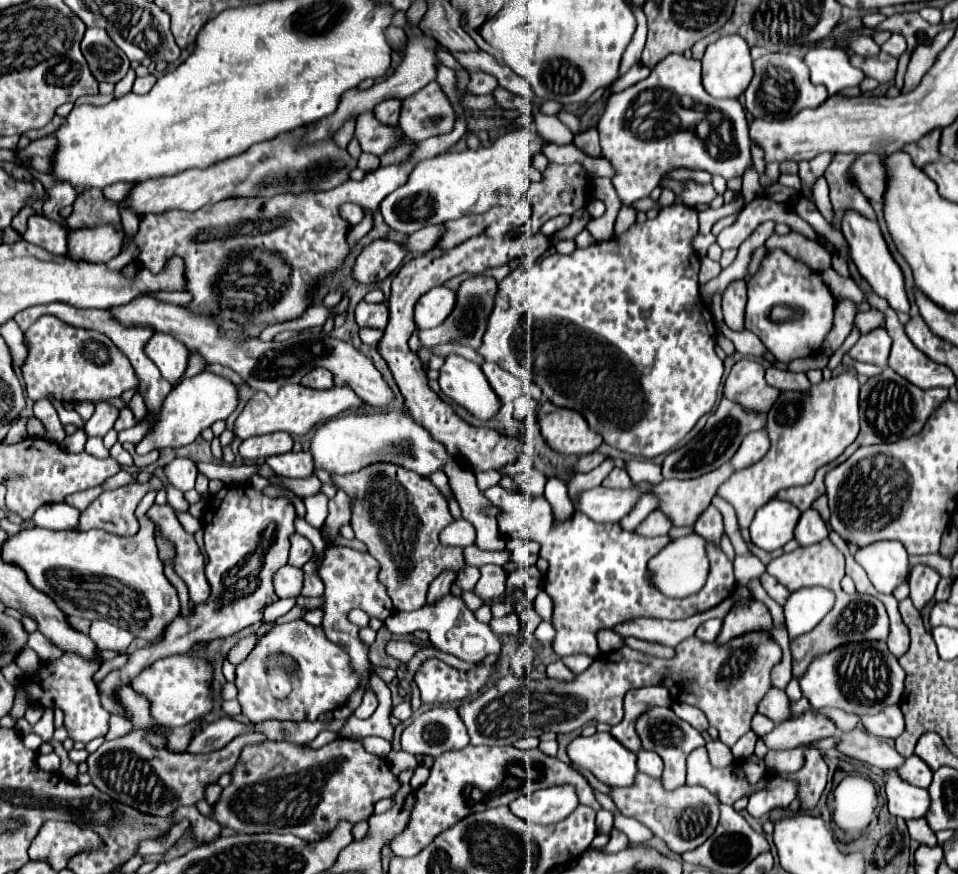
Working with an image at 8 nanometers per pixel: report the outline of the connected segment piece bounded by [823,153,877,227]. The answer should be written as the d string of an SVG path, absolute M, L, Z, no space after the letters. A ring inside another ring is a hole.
M851 153L851 155L833 155L833 161L829 163L827 171L825 171L825 179L829 183L831 189L831 203L833 203L833 223L835 227L841 227L841 219L843 213L853 209L857 213L861 213L863 217L877 221L873 207L869 205L867 197L863 197L863 193L859 191L859 187L855 185L853 177L849 175L851 165L855 163L859 155Z

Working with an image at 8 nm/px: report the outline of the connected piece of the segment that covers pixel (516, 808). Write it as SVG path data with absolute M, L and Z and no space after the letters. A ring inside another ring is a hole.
M559 785L517 797L509 807L517 817L523 817L529 823L551 825L569 817L573 809L579 807L579 797L573 785Z

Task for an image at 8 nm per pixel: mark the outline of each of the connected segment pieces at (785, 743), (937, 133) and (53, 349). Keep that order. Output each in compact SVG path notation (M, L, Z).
M811 709L799 717L775 725L775 729L767 733L763 741L769 749L793 749L831 735L837 735L837 725L829 717Z
M933 129L923 139L919 139L915 143L909 143L907 147L903 147L903 151L911 155L911 159L913 159L913 163L917 167L923 167L925 163L931 163L931 161L939 159L939 151L937 151L939 137L941 137L941 129Z
M43 315L25 333L29 341L27 363L23 365L23 379L27 395L33 401L53 395L59 401L91 401L121 397L127 389L139 389L139 379L131 361L119 353L117 345L111 345L103 333L79 329L59 321L57 317Z

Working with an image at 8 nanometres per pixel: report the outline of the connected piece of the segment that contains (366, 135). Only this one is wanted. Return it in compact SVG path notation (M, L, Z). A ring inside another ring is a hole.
M365 113L357 119L357 127L355 127L355 139L359 141L361 149L365 153L373 153L373 155L383 155L387 149L391 149L391 145L395 145L395 137L399 137L399 127L389 127L379 123L373 113Z

